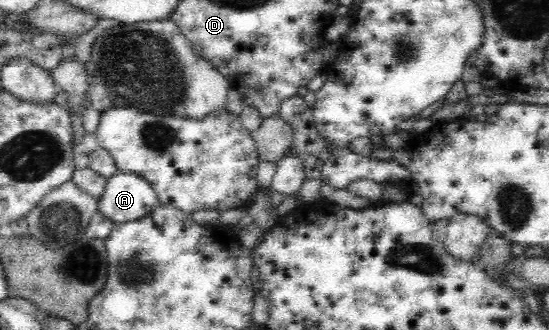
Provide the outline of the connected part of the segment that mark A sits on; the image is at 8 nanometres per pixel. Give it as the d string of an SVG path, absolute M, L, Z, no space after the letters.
M120 171L107 179L104 193L97 200L98 212L114 224L144 218L157 202L152 185L139 175Z

